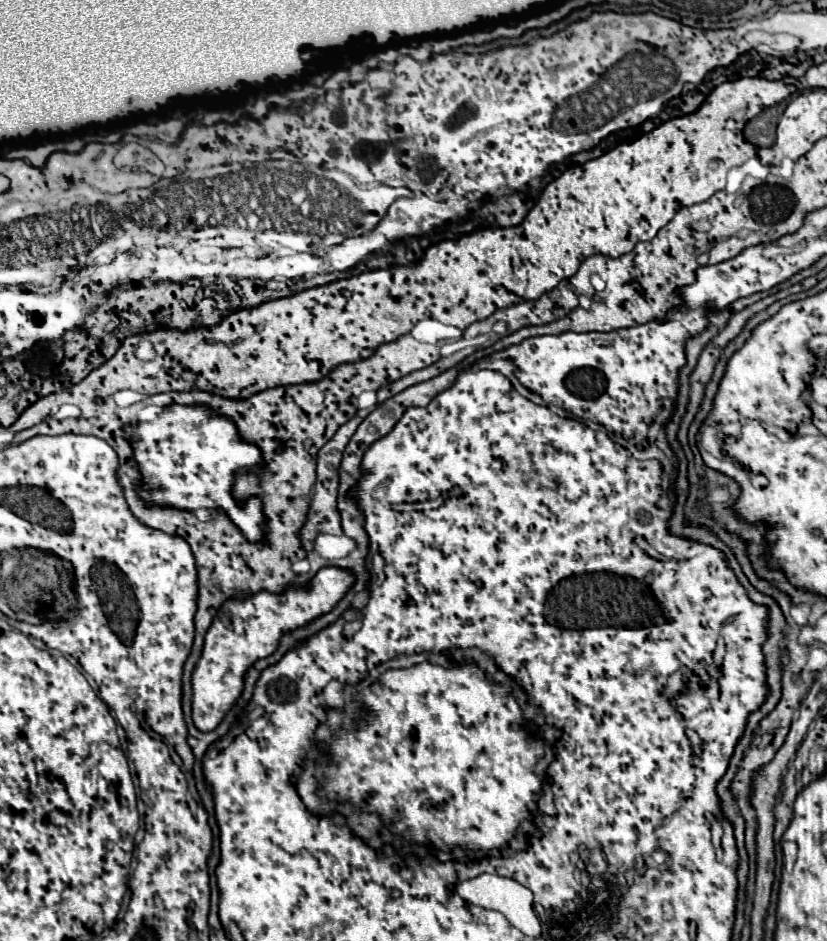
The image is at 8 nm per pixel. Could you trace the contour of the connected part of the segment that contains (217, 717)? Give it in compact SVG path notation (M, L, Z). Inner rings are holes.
M328 566L312 578L310 588L290 588L280 596L262 592L242 602L226 602L206 632L204 650L192 674L192 718L196 728L202 732L214 730L242 696L248 668L256 660L270 656L278 648L280 636L284 632L306 626L308 622L334 610L344 594L354 586L354 582L356 576L352 570Z

